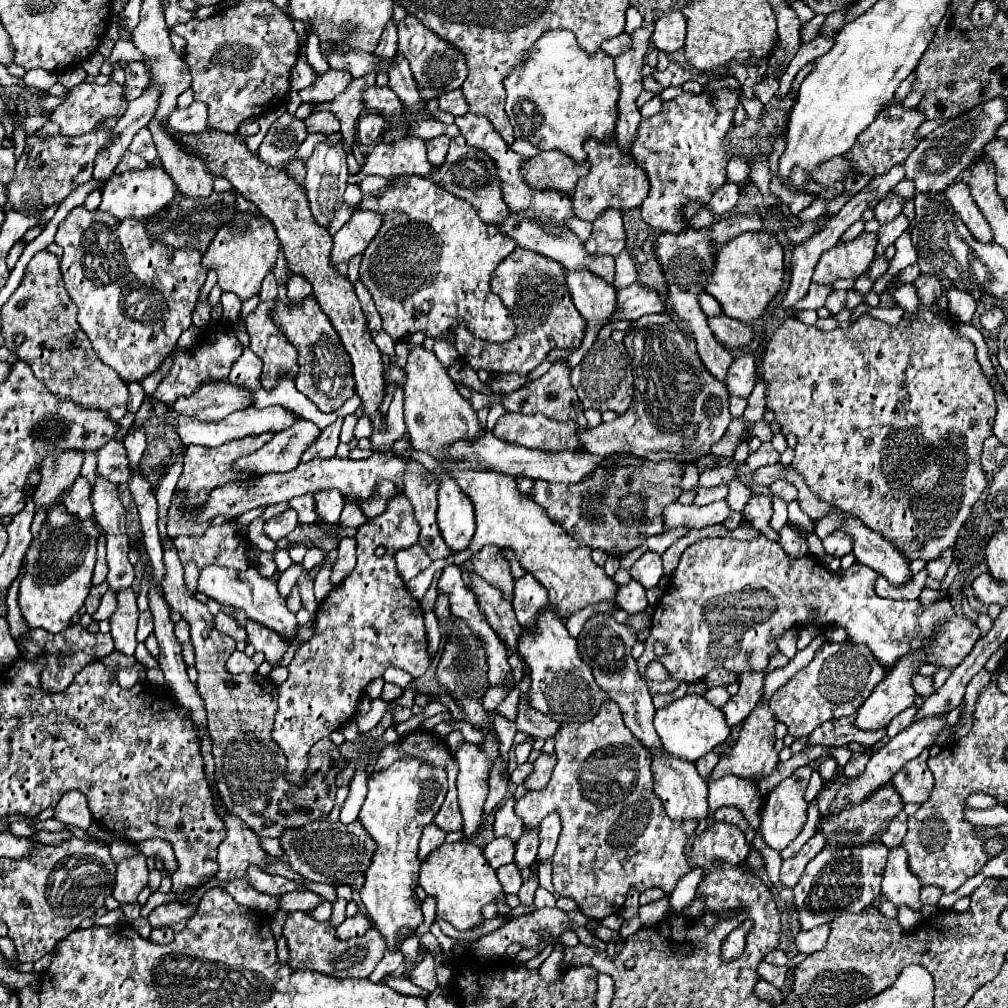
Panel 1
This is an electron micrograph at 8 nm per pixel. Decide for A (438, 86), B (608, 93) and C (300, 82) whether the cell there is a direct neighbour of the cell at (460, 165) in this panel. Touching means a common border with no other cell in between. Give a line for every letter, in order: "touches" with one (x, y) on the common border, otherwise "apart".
A: apart
B: apart
C: apart

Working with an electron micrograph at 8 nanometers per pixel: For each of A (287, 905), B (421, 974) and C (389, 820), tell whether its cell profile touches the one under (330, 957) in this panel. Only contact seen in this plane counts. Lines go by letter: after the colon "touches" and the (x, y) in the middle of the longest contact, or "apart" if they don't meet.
A: touches (299, 910)
B: apart
C: touches (381, 935)

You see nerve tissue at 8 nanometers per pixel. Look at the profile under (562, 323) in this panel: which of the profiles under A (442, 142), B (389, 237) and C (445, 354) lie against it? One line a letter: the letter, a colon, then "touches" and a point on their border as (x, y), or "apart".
A: apart
B: touches (501, 303)
C: touches (457, 352)

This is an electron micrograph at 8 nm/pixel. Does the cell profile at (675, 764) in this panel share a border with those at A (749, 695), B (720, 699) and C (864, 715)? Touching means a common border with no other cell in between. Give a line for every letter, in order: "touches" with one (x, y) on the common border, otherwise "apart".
A: apart
B: apart
C: apart

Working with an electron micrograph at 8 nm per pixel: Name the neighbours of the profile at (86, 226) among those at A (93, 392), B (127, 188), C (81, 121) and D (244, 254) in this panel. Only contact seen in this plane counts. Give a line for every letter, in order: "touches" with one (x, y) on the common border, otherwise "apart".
A: touches (83, 330)
B: touches (130, 217)
C: apart
D: touches (202, 263)

